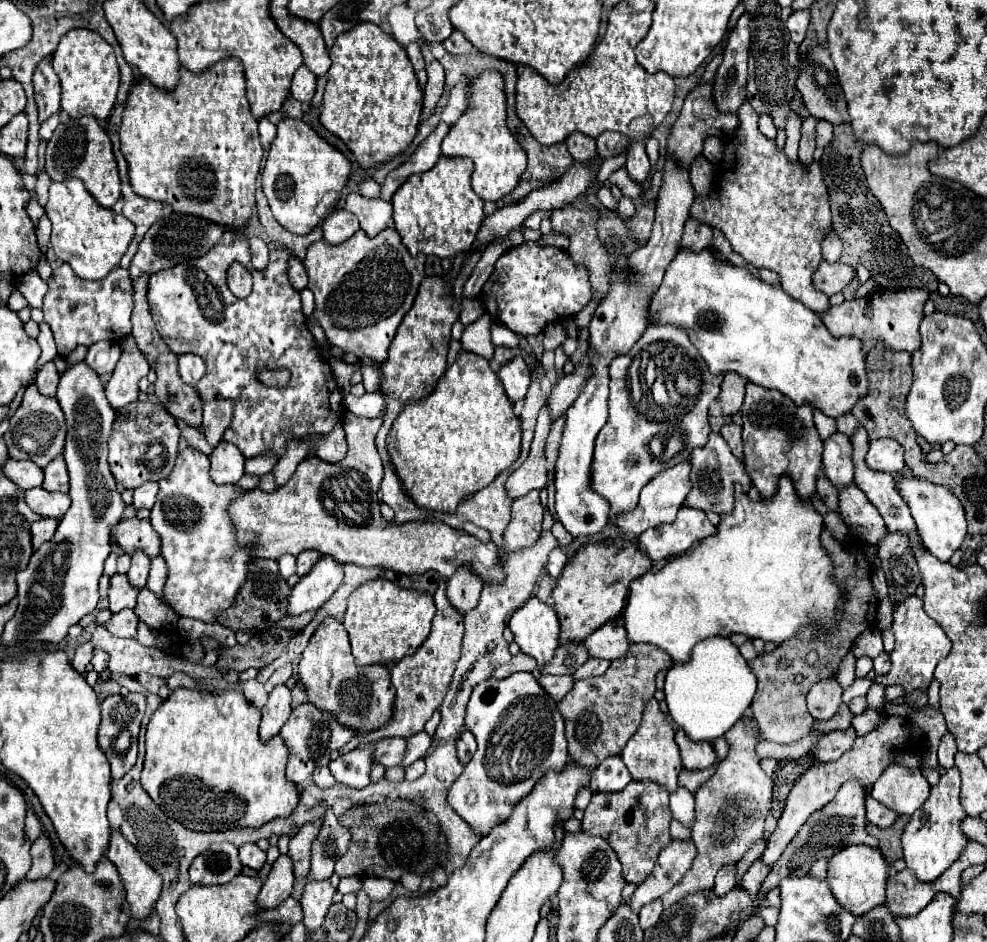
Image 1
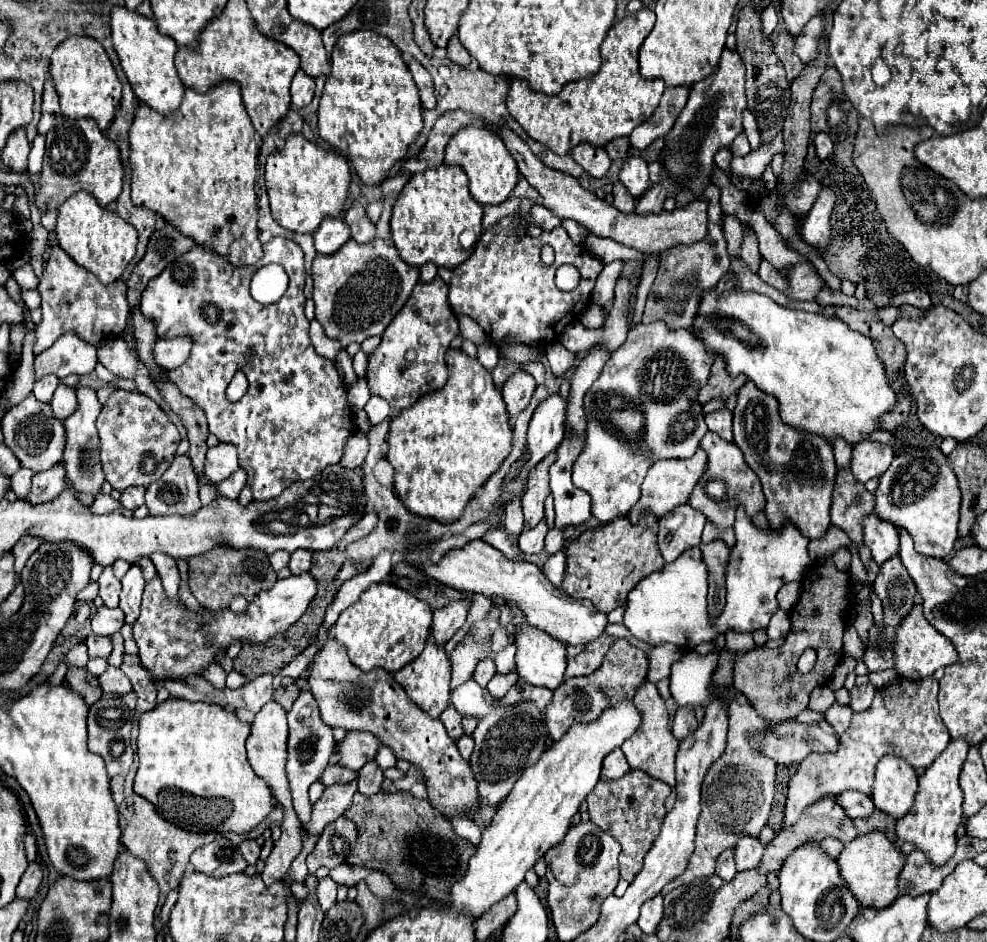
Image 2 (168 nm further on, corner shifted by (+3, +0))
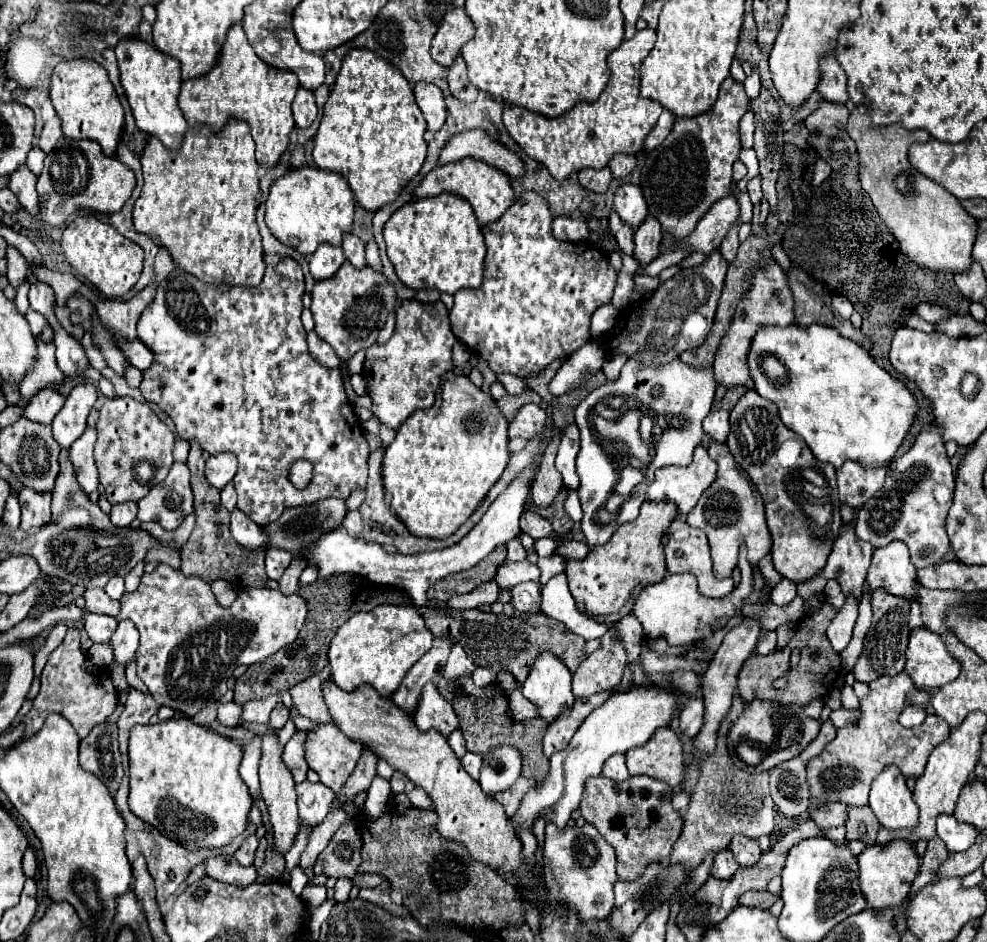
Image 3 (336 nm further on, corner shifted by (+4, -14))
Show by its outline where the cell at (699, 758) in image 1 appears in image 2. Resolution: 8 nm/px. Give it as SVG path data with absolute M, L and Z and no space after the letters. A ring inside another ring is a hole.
M679 708L673 720L673 734L677 736L677 740L683 740L685 736L689 736L689 732L693 732L697 728L697 718L695 718L695 710L693 708Z

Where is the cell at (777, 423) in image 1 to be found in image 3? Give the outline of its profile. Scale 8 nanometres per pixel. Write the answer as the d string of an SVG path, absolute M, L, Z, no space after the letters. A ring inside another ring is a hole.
M754 388L748 390L730 412L730 436L726 444L764 500L768 530L772 534L770 554L774 568L784 578L798 584L824 568L842 518L834 466L814 460L810 468L786 470L776 462L776 448L790 438L798 436L782 424L776 406L764 400Z

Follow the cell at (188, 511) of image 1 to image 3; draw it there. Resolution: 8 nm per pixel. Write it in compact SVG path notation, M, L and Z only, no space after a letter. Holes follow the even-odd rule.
M174 462L166 480L160 482L160 486L154 486L138 502L138 520L154 520L166 530L176 530L182 524L182 518L192 510L190 470L186 464Z

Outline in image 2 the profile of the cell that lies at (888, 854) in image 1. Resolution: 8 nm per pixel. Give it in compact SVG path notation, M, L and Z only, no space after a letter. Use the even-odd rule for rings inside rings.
M873 810L871 816L867 818L855 818L853 820L855 828L859 834L867 834L867 832L885 832L887 838L891 842L897 842L897 836L895 836L895 820L891 816L887 816L885 812L879 812L879 810Z

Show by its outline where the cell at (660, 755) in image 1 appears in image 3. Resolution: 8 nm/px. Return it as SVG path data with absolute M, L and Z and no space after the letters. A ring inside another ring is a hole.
M658 728L640 748L626 752L630 776L646 774L676 788L684 776L684 756L678 736L670 728Z

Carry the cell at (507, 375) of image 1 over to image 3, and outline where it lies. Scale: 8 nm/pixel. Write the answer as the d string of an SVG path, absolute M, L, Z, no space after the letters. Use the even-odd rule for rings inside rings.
M526 404L526 406L522 406L522 408L514 414L514 418L512 418L510 426L508 426L508 436L510 436L510 438L522 436L522 438L526 438L526 440L528 440L528 438L534 438L534 436L544 428L546 420L548 420L548 414L546 414L540 406L536 406L536 404Z

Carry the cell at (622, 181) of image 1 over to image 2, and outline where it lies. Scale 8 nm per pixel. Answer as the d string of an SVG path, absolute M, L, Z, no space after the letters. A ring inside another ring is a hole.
M619 182L613 184L613 206L623 214L633 214L633 208L635 208L635 198L631 198L629 192L625 192L623 184Z

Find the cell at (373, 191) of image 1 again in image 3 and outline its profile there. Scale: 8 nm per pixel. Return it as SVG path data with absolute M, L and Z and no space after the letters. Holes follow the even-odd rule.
M462 158L458 162L452 164L444 164L440 168L434 168L422 182L420 186L414 190L416 198L422 196L438 196L440 192L452 192L462 196L464 200L468 200L472 204L472 210L478 218L478 222L482 226L496 222L498 216L502 216L514 202L514 190L512 190L512 182L508 174L502 174L502 170L486 164L486 162L478 162L476 158Z

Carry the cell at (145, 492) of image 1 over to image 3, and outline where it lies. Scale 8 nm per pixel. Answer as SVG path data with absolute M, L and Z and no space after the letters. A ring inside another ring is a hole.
M124 502L124 504L112 506L110 520L114 522L114 526L120 526L120 528L132 526L136 522L136 502Z

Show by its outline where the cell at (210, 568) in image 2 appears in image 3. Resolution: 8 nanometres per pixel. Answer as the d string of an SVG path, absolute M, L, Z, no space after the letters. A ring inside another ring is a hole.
M194 440L188 442L190 442L190 454L186 464L192 474L190 486L194 492L194 512L198 520L188 542L180 548L182 556L180 570L186 576L202 578L206 584L212 584L214 580L226 580L230 584L236 584L238 588L264 588L268 582L268 576L264 572L264 550L246 550L232 538L230 512L220 504L220 490L210 486L208 480L204 478L202 446L198 446L198 442Z

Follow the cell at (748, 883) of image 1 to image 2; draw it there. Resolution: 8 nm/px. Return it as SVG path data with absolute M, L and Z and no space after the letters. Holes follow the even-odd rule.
M741 836L735 844L735 862L737 862L737 870L749 870L759 866L759 860L763 856L763 844L759 842L759 838L753 836Z

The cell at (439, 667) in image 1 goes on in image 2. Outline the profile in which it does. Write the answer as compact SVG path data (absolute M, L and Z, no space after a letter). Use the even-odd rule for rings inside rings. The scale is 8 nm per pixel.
M429 636L429 640L427 640L427 646L425 646L425 650L411 662L411 664L407 664L405 668L401 668L397 674L395 674L395 680L403 686L403 690L407 692L407 696L419 706L419 708L423 708L431 718L439 718L441 716L441 712L449 706L449 680L451 680L451 662L449 662L449 658L447 658L447 654L445 654L445 650L441 648L441 646L435 646L435 642L431 640L431 636Z

